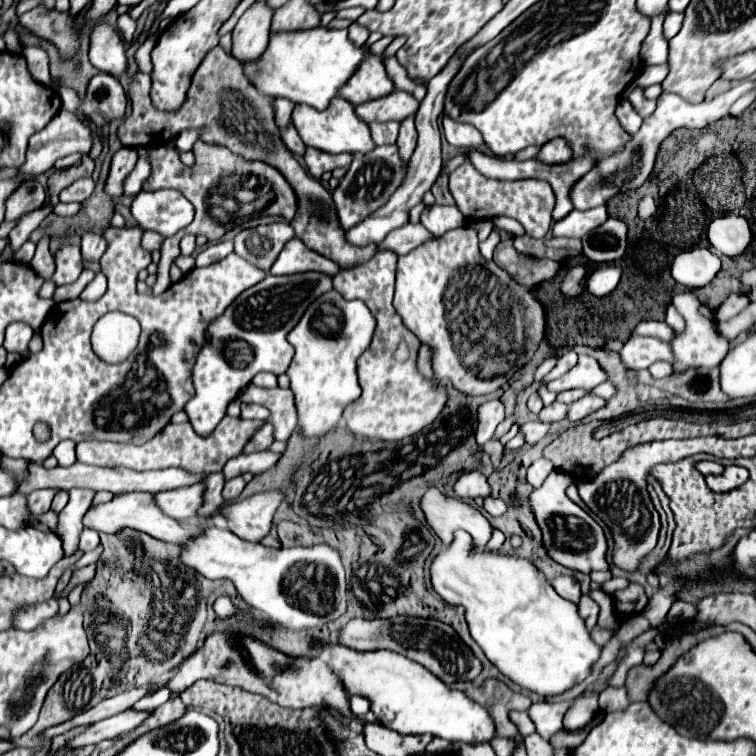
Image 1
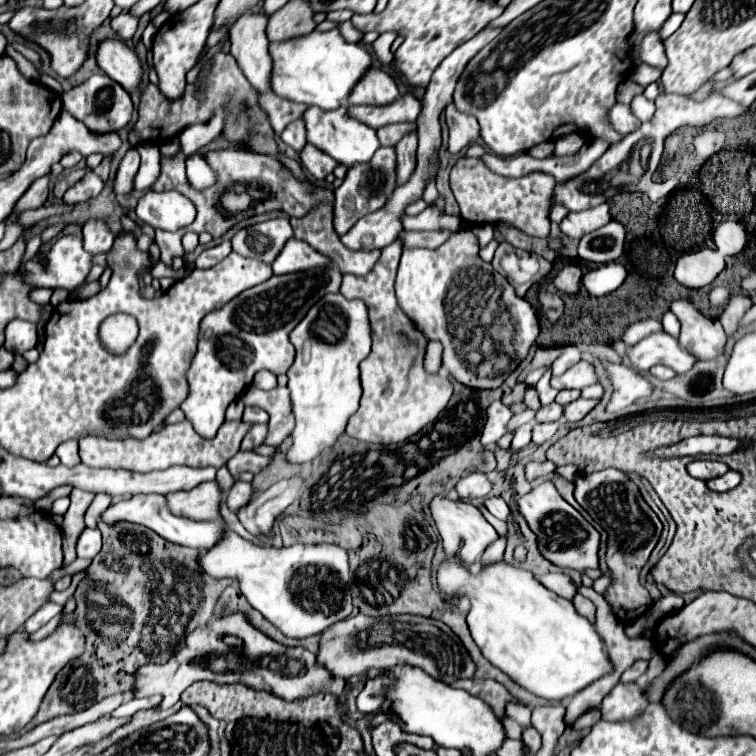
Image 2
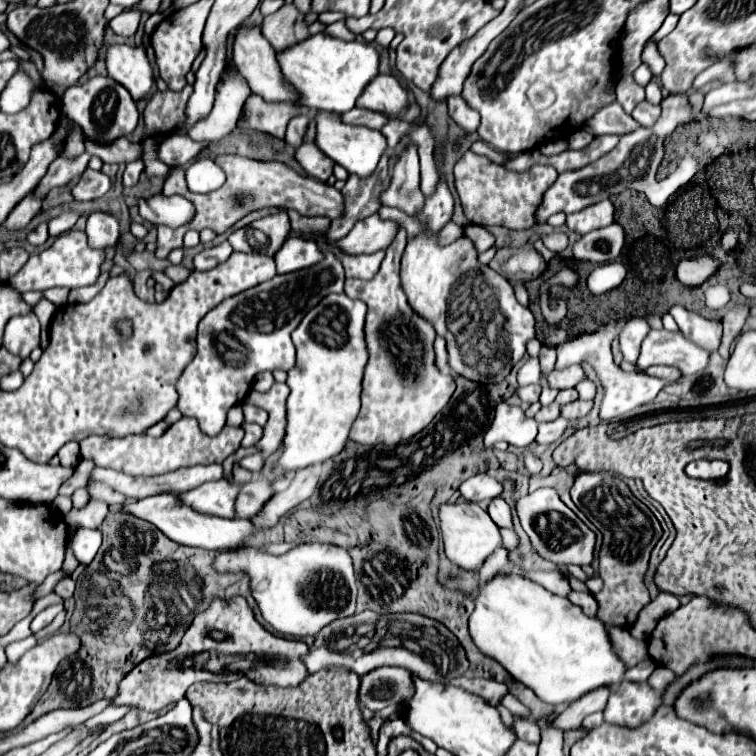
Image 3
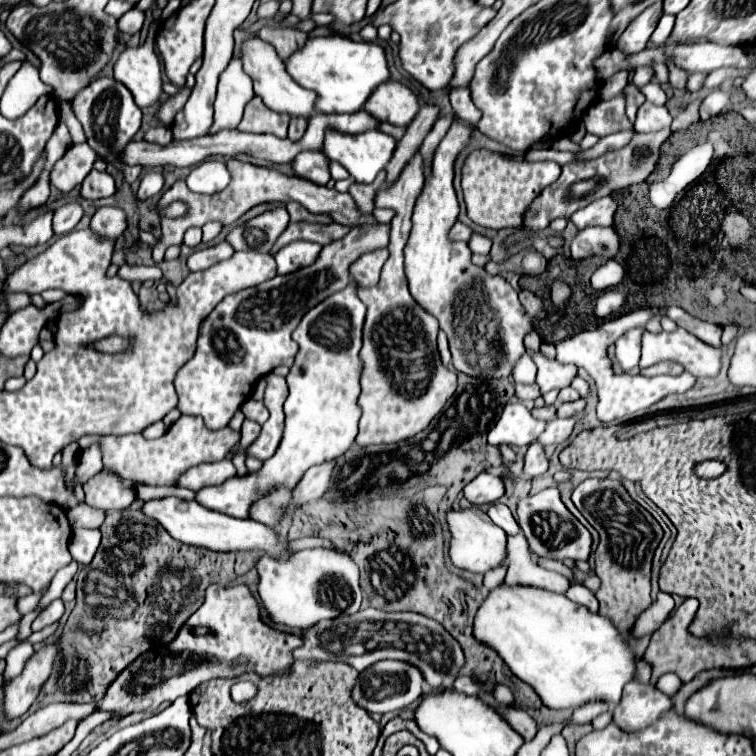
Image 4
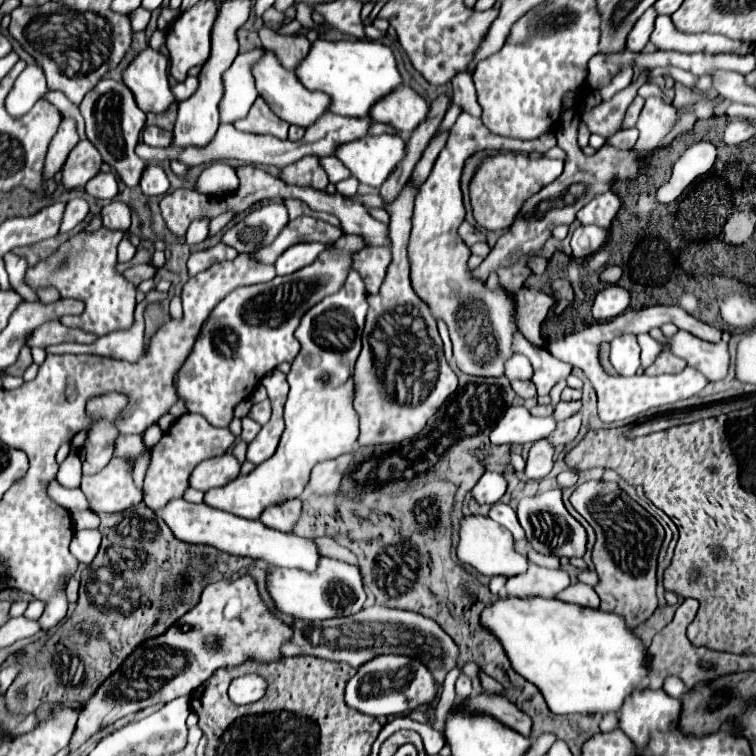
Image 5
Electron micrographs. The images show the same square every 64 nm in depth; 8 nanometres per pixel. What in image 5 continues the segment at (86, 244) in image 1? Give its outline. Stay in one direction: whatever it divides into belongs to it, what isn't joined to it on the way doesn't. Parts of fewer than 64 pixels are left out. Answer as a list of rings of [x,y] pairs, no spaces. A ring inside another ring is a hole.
[[[110,202],[108,206],[104,206],[100,210],[100,218],[102,218],[102,226],[108,230],[122,230],[126,232],[130,228],[130,208],[124,202]]]

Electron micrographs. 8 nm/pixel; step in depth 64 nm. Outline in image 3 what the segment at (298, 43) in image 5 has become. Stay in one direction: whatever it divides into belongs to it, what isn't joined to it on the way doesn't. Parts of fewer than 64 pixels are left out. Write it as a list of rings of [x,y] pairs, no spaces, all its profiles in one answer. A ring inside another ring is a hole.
[[[284,4],[278,12],[264,18],[262,34],[268,38],[274,50],[284,50],[310,36],[304,16],[306,14],[300,12],[294,4]]]

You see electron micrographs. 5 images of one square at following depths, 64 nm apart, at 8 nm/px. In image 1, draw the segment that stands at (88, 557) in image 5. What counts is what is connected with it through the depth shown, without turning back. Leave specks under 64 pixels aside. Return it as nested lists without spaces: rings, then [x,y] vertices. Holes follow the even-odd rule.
[[[84,528],[82,534],[80,534],[80,550],[82,550],[82,552],[88,552],[88,550],[96,548],[98,544],[100,544],[98,532],[92,532],[90,528]]]

